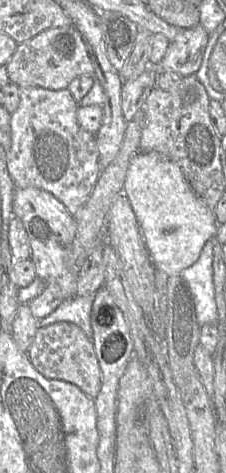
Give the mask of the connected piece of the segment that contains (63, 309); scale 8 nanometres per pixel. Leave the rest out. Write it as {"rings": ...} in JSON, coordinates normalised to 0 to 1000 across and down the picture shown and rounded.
{"rings":[[[420,622],[327,626],[283,634],[226,664],[173,677],[173,691],[248,681],[310,681],[345,689],[407,719],[403,655]]]}

